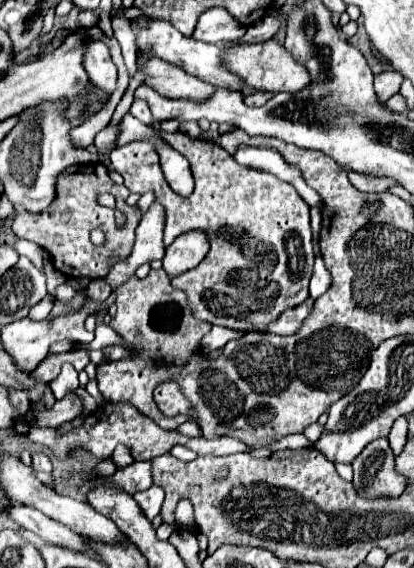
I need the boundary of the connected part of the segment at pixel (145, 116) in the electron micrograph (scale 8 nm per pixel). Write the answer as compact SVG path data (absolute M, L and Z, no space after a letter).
M135 101L129 111L131 111L131 115L137 117L141 123L148 125L151 123L151 119L153 119L151 111L149 111L149 107L147 107L147 103L143 103L143 101Z

